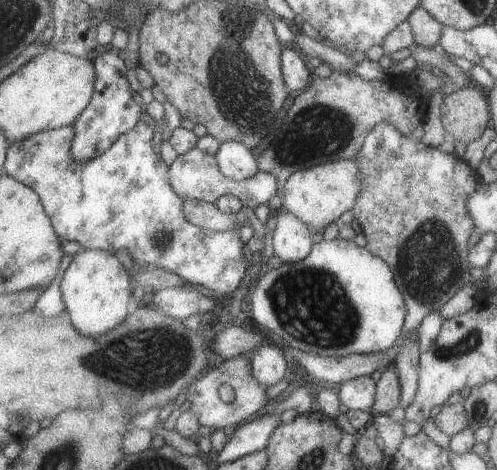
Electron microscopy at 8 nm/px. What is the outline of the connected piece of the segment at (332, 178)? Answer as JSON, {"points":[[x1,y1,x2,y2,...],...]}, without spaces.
{"points":[[355,159,326,162,291,173,283,183,283,199,278,207,290,212,309,229,319,231,334,222,344,211,351,210,358,192,359,171]]}

